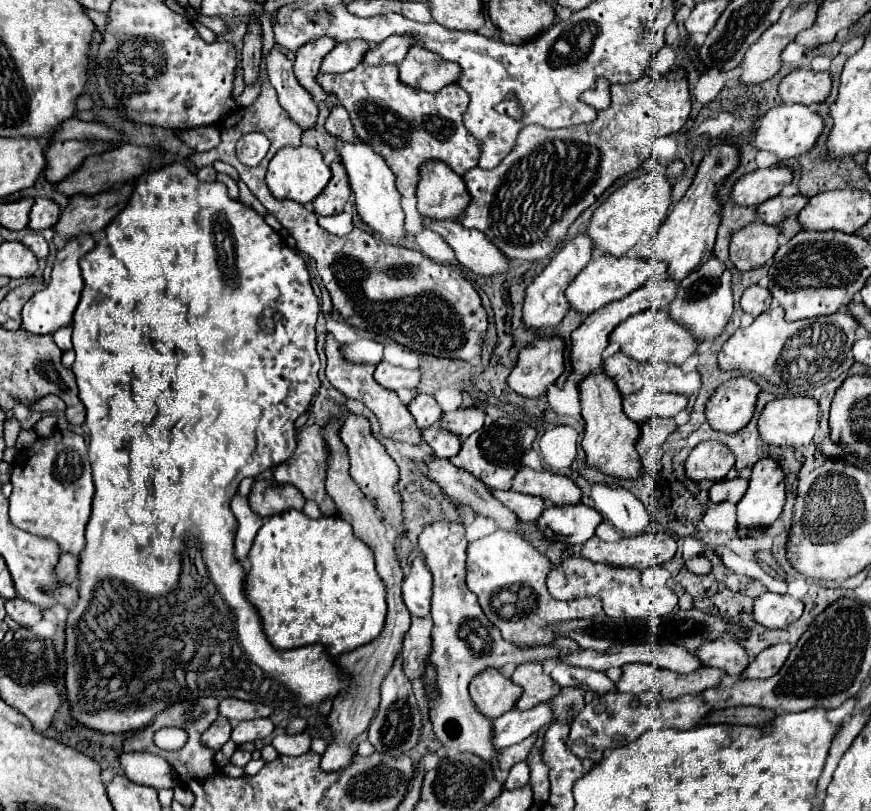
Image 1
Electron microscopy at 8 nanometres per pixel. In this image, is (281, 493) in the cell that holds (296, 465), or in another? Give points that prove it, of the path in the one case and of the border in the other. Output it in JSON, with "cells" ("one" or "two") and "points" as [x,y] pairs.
{"cells":"two","points":[[274,479],[279,484],[292,484],[293,486],[295,486],[295,488],[298,488],[303,493],[303,496],[306,498],[306,500]]}

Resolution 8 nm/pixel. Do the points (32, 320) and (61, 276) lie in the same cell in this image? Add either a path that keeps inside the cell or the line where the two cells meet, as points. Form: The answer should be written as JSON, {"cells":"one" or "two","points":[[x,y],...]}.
{"cells":"one","points":[[45,297]]}

